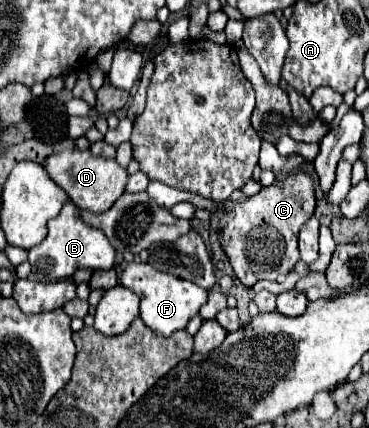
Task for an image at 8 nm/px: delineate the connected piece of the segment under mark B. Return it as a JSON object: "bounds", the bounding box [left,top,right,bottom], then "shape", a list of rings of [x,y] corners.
{"bounds":[28,201,116,281],"shape":[[[66,201],[60,215],[48,223],[46,239],[36,247],[28,249],[28,263],[32,265],[32,279],[36,281],[68,279],[78,269],[110,269],[114,267],[114,257],[116,251],[106,239],[106,235],[102,235],[102,231],[98,231],[96,227],[86,225],[80,219],[80,209],[72,201]]]}

